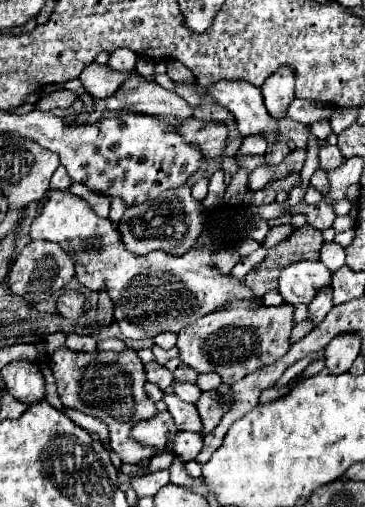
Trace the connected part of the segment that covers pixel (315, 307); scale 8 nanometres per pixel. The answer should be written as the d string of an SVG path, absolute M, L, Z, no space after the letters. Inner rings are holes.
M323 288L315 298L313 302L307 306L309 310L309 320L317 326L323 322L323 318L327 316L327 312L333 308L333 302L331 302L331 288Z

